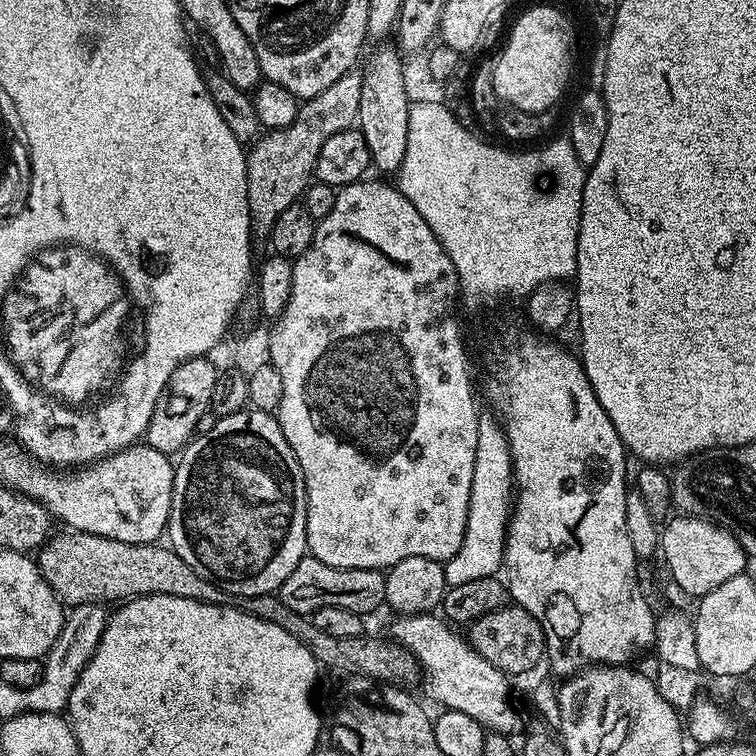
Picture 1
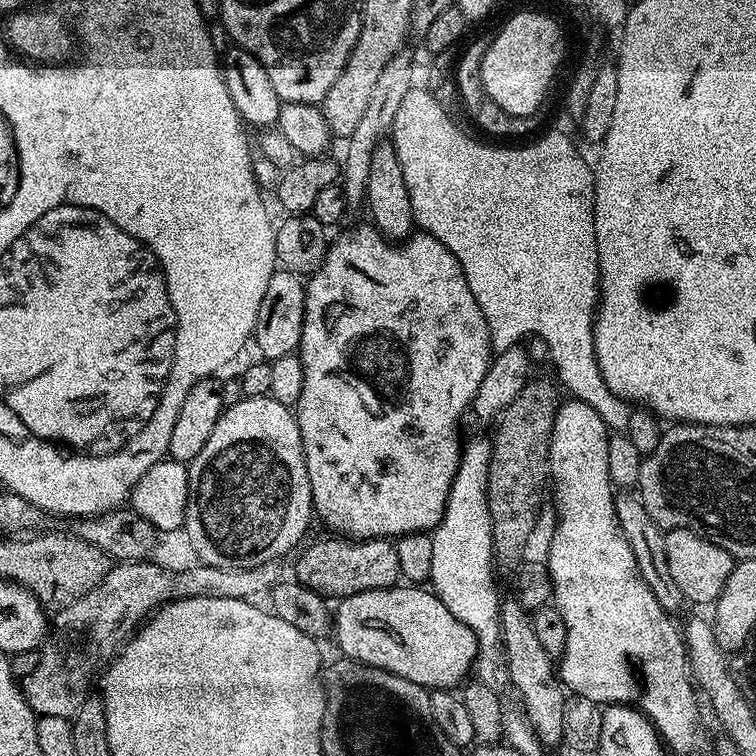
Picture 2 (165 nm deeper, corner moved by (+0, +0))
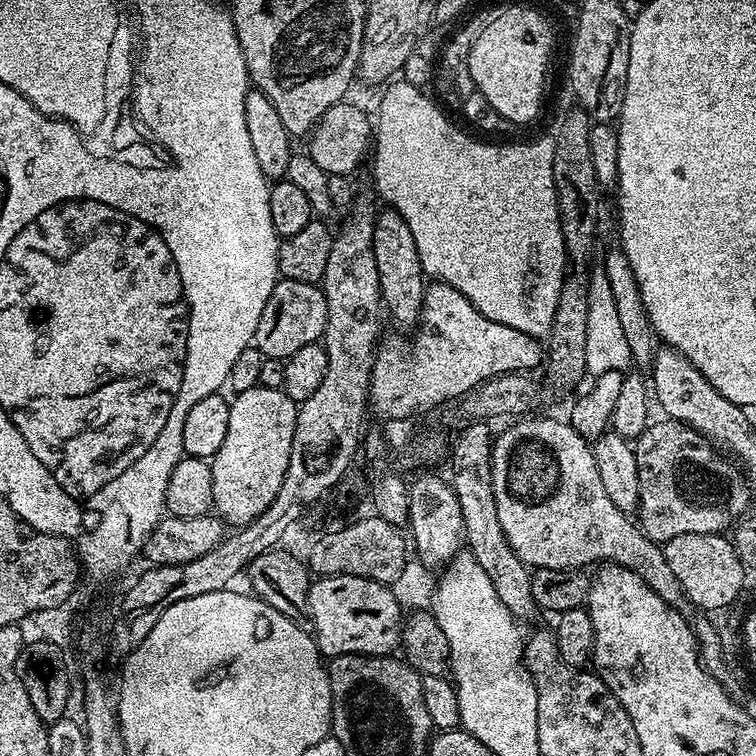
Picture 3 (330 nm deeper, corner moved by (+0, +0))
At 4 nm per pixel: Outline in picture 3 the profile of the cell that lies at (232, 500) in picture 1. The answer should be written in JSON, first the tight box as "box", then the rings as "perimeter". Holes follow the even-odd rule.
{"box":[210,386,297,525],"perimeter":[[[257,386],[245,392],[237,392],[231,397],[230,422],[226,429],[226,438],[222,446],[218,446],[218,454],[210,460],[214,482],[212,508],[225,525],[251,524],[274,502],[282,486],[282,478],[286,478],[286,466],[290,466],[290,450],[294,442],[297,407],[297,401],[289,398],[283,390],[278,388]]]}

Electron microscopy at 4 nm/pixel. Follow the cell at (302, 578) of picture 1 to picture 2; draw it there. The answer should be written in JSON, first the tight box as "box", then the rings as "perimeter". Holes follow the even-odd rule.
{"box":[295,538,401,598],"perimeter":[[[332,538],[312,544],[304,553],[295,557],[295,579],[310,590],[325,598],[343,598],[366,590],[394,588],[401,583],[396,545],[391,539],[354,540],[351,538]]]}

